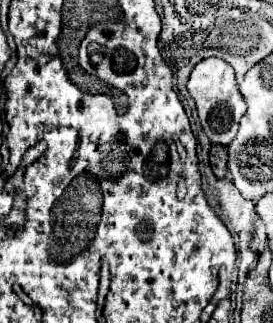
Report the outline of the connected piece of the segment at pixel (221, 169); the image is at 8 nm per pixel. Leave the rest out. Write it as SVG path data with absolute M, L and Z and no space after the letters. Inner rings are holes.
M212 145L210 149L210 167L218 179L226 177L226 147Z

